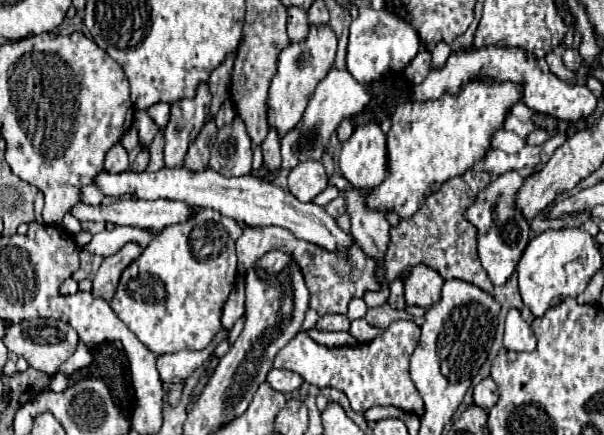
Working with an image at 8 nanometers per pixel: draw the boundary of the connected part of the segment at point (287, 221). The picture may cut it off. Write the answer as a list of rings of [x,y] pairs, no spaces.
[[[186,167],[160,169],[156,173],[124,171],[118,175],[110,175],[104,171],[104,173],[100,173],[100,177],[96,177],[96,187],[100,187],[102,193],[110,195],[110,197],[134,195],[138,199],[148,199],[148,201],[170,199],[170,201],[188,203],[190,207],[194,207],[194,205],[196,207],[212,207],[212,209],[220,211],[222,215],[232,217],[238,223],[246,223],[252,227],[276,225],[276,227],[288,229],[296,239],[314,243],[330,253],[348,251],[354,243],[352,235],[342,231],[336,225],[336,219],[324,211],[324,207],[318,207],[314,203],[302,203],[290,191],[284,191],[282,187],[274,185],[272,181],[262,181],[252,175],[224,177],[210,167],[206,167],[202,171],[190,171]]]

